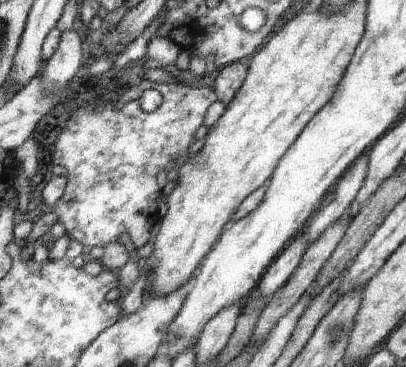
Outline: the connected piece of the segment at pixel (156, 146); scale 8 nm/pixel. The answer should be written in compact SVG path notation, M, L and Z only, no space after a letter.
M141 80L140 88L142 90L145 89L157 89L162 96L162 103L159 105L157 109L153 112L145 112L139 106L139 100L131 100L127 102L122 108L115 108L116 103L103 101L100 104L99 101L95 101L94 103L87 102L87 105L82 107L75 108L75 111L70 115L70 117L64 120L63 131L58 135L58 138L55 141L55 150L53 151L53 162L55 165L63 165L65 169L67 169L67 185L65 186L65 193L63 197L55 203L55 205L47 206L45 203L41 203L41 209L47 211L55 211L57 213L58 221L61 221L66 229L66 234L71 239L76 239L81 243L81 245L89 245L89 247L95 247L98 245L99 247L104 247L109 243L113 243L116 241L118 237L122 233L127 233L129 237L131 237L131 241L134 243L135 247L139 249L143 247L147 241L149 241L149 237L151 235L152 227L161 220L159 217L159 213L157 213L157 202L156 200L160 195L163 194L163 189L159 187L157 184L157 175L159 175L159 171L163 171L169 163L183 163L186 159L179 159L193 143L195 143L195 132L201 125L203 125L203 119L205 118L205 113L207 113L207 109L211 106L211 103L214 103L218 100L217 93L214 89L202 87L190 87L184 84L158 84L157 82L151 82L149 80Z

